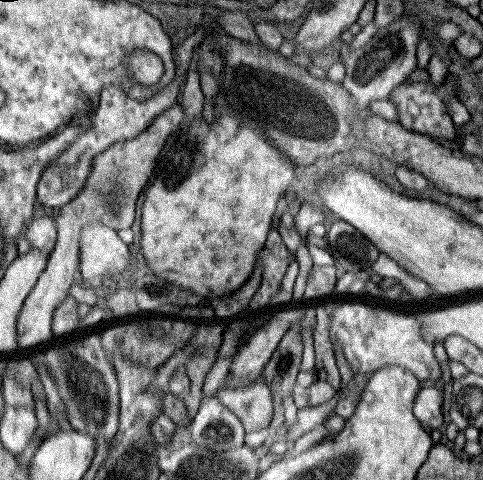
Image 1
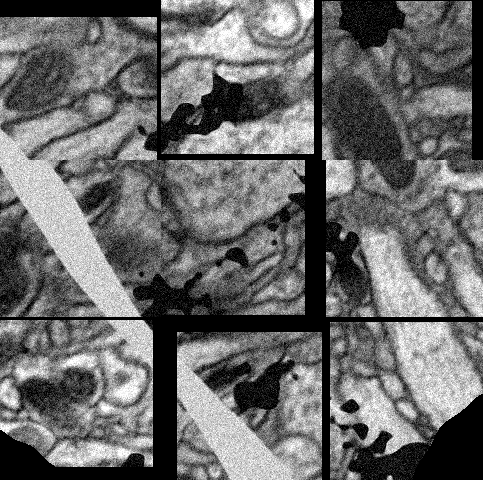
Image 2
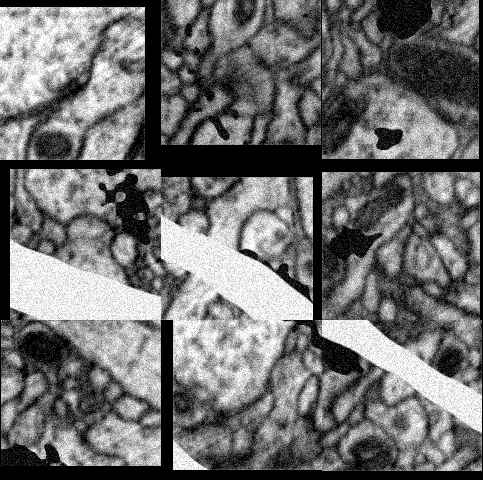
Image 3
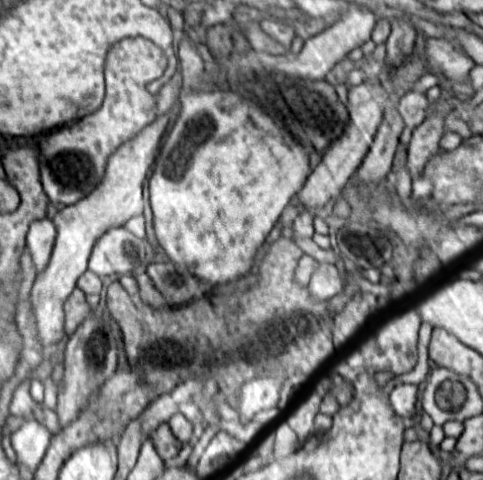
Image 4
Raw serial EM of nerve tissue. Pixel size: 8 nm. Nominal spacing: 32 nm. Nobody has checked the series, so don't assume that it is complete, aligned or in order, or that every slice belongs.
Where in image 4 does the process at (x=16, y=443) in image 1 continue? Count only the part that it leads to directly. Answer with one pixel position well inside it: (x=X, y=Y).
(x=30, y=442)

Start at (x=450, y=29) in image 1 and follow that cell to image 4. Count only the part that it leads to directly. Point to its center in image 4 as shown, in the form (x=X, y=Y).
(x=451, y=65)

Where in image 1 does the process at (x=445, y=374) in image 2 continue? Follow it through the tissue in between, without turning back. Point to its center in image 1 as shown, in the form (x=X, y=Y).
(x=463, y=263)

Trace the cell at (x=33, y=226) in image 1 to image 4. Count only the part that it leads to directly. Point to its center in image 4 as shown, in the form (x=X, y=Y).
(x=40, y=239)

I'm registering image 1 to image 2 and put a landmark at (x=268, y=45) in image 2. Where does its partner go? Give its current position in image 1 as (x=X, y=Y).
(x=153, y=96)

